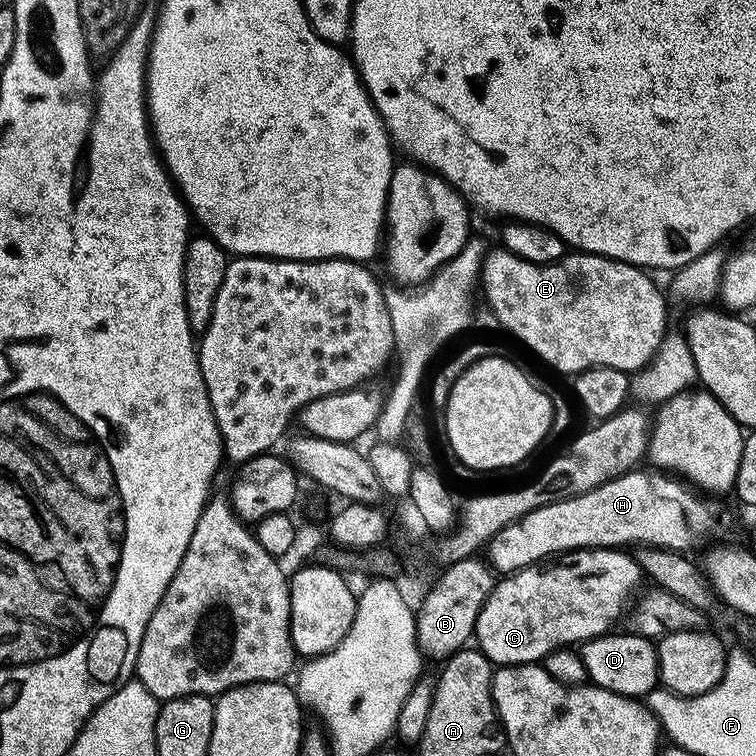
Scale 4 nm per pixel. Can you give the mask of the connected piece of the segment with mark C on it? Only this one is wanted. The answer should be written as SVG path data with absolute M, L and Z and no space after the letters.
M581 548L575 553L573 564L552 564L556 562L548 562L543 566L533 566L531 568L523 568L520 572L513 572L505 575L503 578L497 579L496 585L492 587L492 592L486 598L486 602L482 606L482 610L478 614L478 622L474 633L475 643L487 660L491 660L493 665L507 666L510 664L535 664L543 661L545 656L549 656L552 652L556 652L559 648L569 646L579 646L585 640L594 639L596 636L602 636L609 630L615 629L616 623L620 620L620 615L629 611L630 605L633 603L634 597L637 595L636 587L642 581L642 571L637 562L635 555L626 554L627 551L617 550L613 548Z

